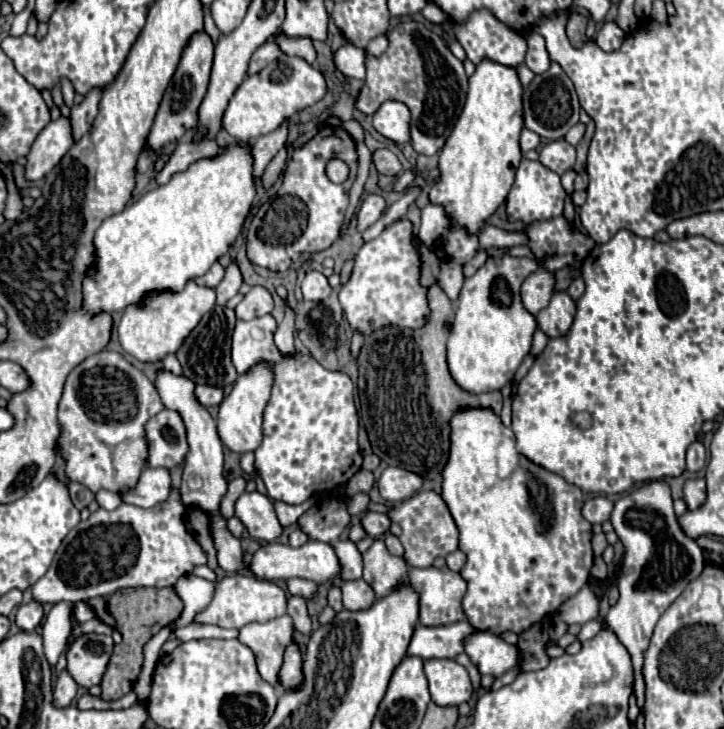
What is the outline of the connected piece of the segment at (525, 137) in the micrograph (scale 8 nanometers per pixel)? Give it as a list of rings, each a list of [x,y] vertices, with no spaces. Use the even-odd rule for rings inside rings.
[[[527,128],[521,130],[521,152],[523,152],[523,154],[525,154],[527,150],[537,148],[539,144],[541,144],[541,138],[539,138],[535,132],[531,132],[531,130],[527,130]]]

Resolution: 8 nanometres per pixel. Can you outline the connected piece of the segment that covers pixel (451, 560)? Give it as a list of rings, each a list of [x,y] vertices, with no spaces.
[[[455,550],[455,552],[451,552],[451,554],[447,556],[447,566],[449,566],[453,572],[459,572],[459,570],[463,568],[465,560],[467,560],[467,556],[465,556],[461,550]]]

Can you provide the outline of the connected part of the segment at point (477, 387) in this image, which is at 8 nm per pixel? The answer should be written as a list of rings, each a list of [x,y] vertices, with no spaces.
[[[503,254],[499,260],[489,256],[471,278],[465,278],[457,300],[453,332],[447,340],[449,370],[463,390],[473,394],[501,390],[529,354],[537,320],[521,304],[521,284],[535,268],[537,264],[529,258]]]

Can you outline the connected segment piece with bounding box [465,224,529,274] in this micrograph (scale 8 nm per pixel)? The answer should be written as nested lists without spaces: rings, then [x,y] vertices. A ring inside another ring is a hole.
[[[487,224],[479,232],[479,252],[473,256],[471,262],[467,262],[465,268],[469,270],[469,274],[477,270],[485,262],[487,250],[491,248],[511,248],[511,246],[523,246],[523,244],[525,246],[529,244],[529,236],[525,230],[503,230]]]

